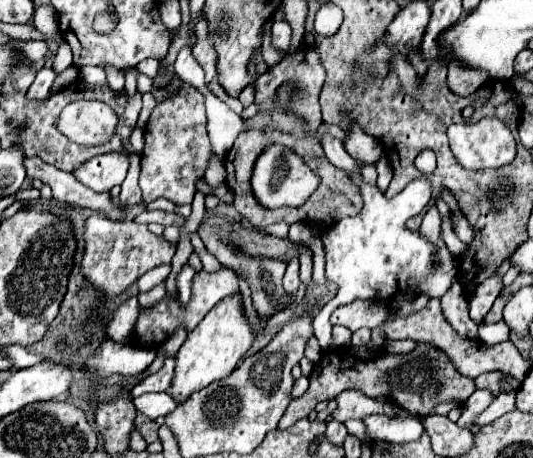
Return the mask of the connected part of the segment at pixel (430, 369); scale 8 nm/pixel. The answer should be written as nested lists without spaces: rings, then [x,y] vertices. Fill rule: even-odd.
[[[417,343],[417,347],[405,355],[395,355],[381,351],[377,357],[371,359],[357,359],[355,355],[341,351],[337,353],[323,353],[323,357],[313,365],[313,371],[309,375],[309,389],[291,401],[287,411],[283,413],[279,421],[279,429],[291,427],[295,421],[309,417],[309,413],[315,409],[319,401],[331,401],[345,389],[357,389],[365,395],[383,395],[389,401],[393,399],[399,407],[417,413],[421,417],[427,415],[447,415],[451,409],[459,407],[459,403],[467,401],[467,395],[475,391],[475,381],[461,375],[453,361],[439,353],[433,345]],[[335,357],[335,361],[333,361]]]

